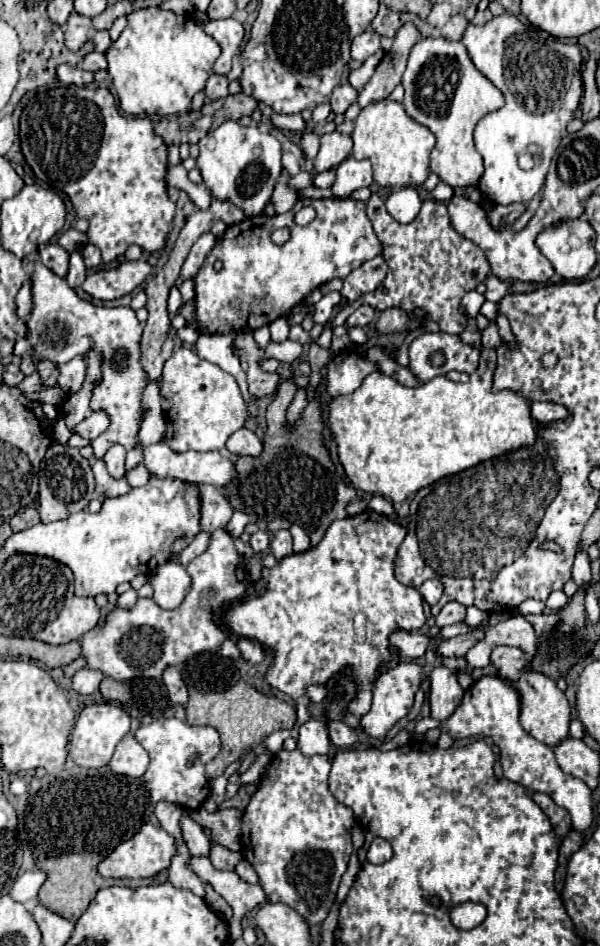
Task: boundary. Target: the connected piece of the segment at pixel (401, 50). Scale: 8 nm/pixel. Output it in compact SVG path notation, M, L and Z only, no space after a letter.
M408 23L404 25L396 37L394 37L394 45L392 49L384 55L384 59L378 63L376 73L372 75L372 79L366 83L366 87L360 91L358 95L358 105L364 109L366 105L372 105L376 101L386 99L394 87L400 83L402 73L406 69L406 61L410 55L410 49L414 47L416 41L420 41L420 33L418 29Z

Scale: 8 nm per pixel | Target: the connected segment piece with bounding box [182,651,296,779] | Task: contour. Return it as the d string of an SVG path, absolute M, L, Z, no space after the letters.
M204 651L196 657L190 657L182 665L182 677L188 687L190 699L186 705L186 721L190 725L210 725L220 733L222 739L222 751L218 757L214 757L206 765L208 779L216 779L222 775L222 771L238 761L244 751L254 749L274 731L280 729L292 729L296 721L296 709L294 705L280 701L278 697L264 695L244 683L238 677L238 671L234 667L234 661L230 657L220 655L218 651Z

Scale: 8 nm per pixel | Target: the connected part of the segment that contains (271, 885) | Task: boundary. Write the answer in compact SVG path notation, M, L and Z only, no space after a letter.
M278 751L262 777L258 791L252 795L242 817L242 843L244 857L258 875L258 885L264 889L268 901L286 903L294 907L308 925L318 925L326 919L342 873L346 871L352 855L352 809L340 805L328 791L330 761L324 755L302 755L302 751Z

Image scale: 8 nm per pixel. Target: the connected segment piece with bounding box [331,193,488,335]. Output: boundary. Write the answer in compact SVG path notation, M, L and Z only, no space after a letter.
M372 193L366 205L368 217L374 217L374 231L384 247L382 257L388 265L388 275L376 291L362 295L358 301L338 312L331 320L332 326L344 325L346 319L360 305L370 305L376 311L384 311L390 307L414 311L418 307L424 309L428 317L440 325L440 331L460 335L468 325L458 311L460 299L464 297L464 293L476 289L478 283L484 283L488 279L488 259L484 257L484 251L466 237L460 237L456 229L452 229L446 205L440 201L424 201L420 215L408 225L398 223L386 211L384 201L378 193Z

